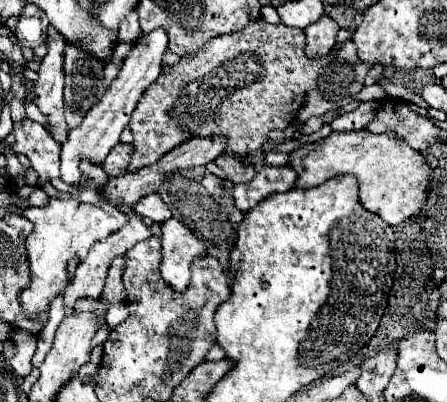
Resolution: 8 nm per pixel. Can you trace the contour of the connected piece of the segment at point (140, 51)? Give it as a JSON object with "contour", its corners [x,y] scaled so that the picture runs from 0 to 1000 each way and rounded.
{"contour":[[[345,72],[340,82],[313,87],[304,117],[282,142],[268,182],[251,201],[246,221],[233,231],[233,241],[224,241],[224,251],[215,261],[206,261],[206,271],[188,286],[188,301],[170,321],[157,326],[152,351],[139,361],[139,381],[134,381],[134,400],[139,400],[134,445],[139,450],[148,450],[152,460],[170,460],[183,440],[183,430],[174,420],[183,396],[201,396],[206,405],[228,410],[228,400],[246,381],[246,371],[255,361],[264,361],[268,331],[286,311],[291,286],[309,261],[309,246],[358,187],[358,157],[362,157],[362,137],[367,137],[371,117],[376,117],[376,87],[367,82],[367,72]]]}

